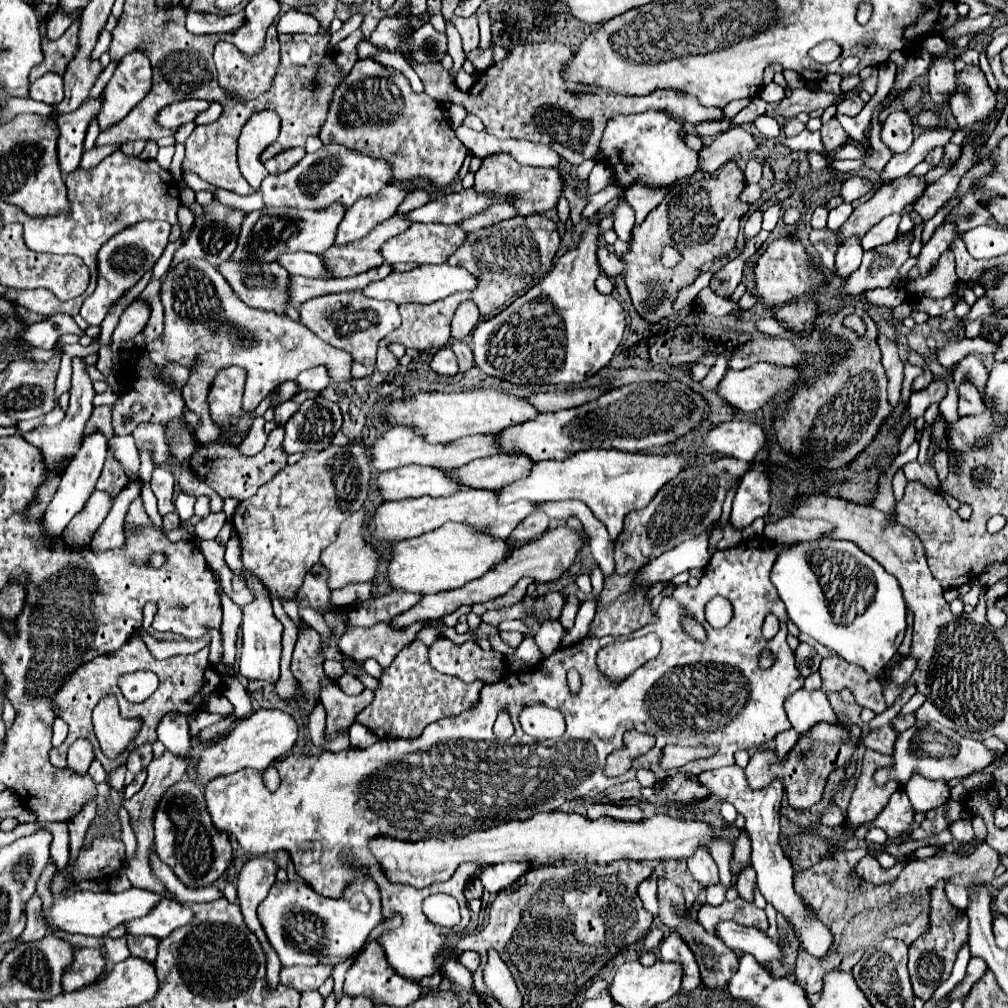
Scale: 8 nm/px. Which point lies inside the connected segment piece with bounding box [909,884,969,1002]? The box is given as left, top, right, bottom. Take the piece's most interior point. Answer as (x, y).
(931, 957)

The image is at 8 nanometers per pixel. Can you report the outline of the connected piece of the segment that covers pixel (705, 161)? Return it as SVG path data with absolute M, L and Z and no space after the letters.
M733 126L727 132L719 134L713 144L703 146L699 150L699 170L701 172L715 172L725 162L729 162L739 152L751 152L757 144L749 132L745 132L741 126Z

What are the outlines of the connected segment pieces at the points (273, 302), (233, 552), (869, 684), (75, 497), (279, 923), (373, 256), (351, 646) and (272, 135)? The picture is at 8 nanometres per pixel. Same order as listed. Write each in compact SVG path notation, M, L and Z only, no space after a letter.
M225 262L223 266L219 266L219 272L231 284L235 294L251 308L285 314L285 310L291 306L291 274L279 262L255 264L255 266L243 266L243 264L237 264L237 262Z
M231 538L227 542L225 562L233 570L233 574L237 574L243 580L247 580L247 588L251 588L255 592L255 596L257 596L255 602L243 606L243 624L241 624L243 646L241 646L241 658L239 658L239 672L243 676L247 676L247 678L261 678L261 680L267 680L267 682L277 682L279 680L279 658L281 658L283 626L273 614L271 600L265 594L265 590L261 586L261 580L257 576L253 576L249 570L243 568L243 564L241 564L241 548L239 548L239 540L237 538Z
M831 656L823 660L819 674L823 680L823 690L839 692L841 688L851 688L859 706L867 706L875 714L887 710L879 678L863 672L863 668L855 664L847 664L847 660L843 660L841 656Z
M91 432L85 436L81 448L67 466L61 482L58 486L54 499L49 504L43 517L43 528L47 532L47 536L61 536L65 526L71 522L71 518L83 510L87 498L91 496L91 492L95 490L97 478L103 470L103 462L107 456L107 438L103 436L103 432Z
M351 864L353 882L347 884L341 898L325 898L301 880L277 880L271 886L269 896L259 906L259 920L283 966L295 966L291 962L331 962L327 966L337 966L359 954L369 932L383 922L379 888L359 868L359 864Z
M397 214L381 222L367 238L347 246L329 248L327 252L323 252L323 258L327 260L327 268L331 268L331 276L353 276L381 266L385 262L383 256L379 256L381 244L385 244L391 236L405 232L409 226L411 220L407 220L407 214Z
M379 622L369 628L353 626L345 630L341 638L341 650L357 662L375 658L381 668L387 668L399 654L399 650L415 640L417 630L421 630L423 626L425 624L421 622L415 622L407 628L391 628L389 622Z
M263 110L249 118L239 136L239 168L255 190L259 188L261 180L269 174L263 162L259 160L259 154L277 138L277 134L279 116L275 116L275 112L271 110Z

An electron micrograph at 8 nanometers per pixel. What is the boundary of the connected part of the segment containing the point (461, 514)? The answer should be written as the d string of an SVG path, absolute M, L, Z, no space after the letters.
M467 488L461 490L453 496L447 498L433 498L433 496L423 496L423 498L411 498L411 500L399 500L399 502L383 502L369 526L369 534L373 542L397 542L405 538L413 538L425 532L431 532L445 522L465 522L475 528L485 528L491 526L489 532L497 538L509 538L511 530L525 520L529 514L539 510L539 502L529 502L529 500L519 500L513 504L499 504L497 492L487 492L487 490L477 490L477 488Z

